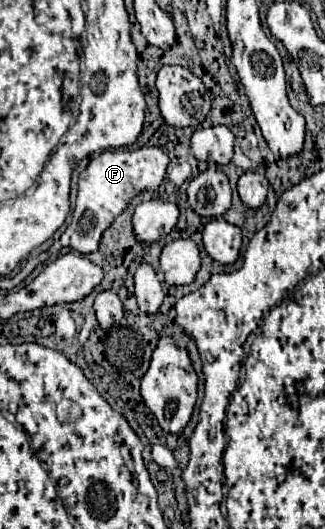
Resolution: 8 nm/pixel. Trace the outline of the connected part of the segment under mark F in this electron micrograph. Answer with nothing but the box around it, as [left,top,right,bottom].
[55,147,169,253]

